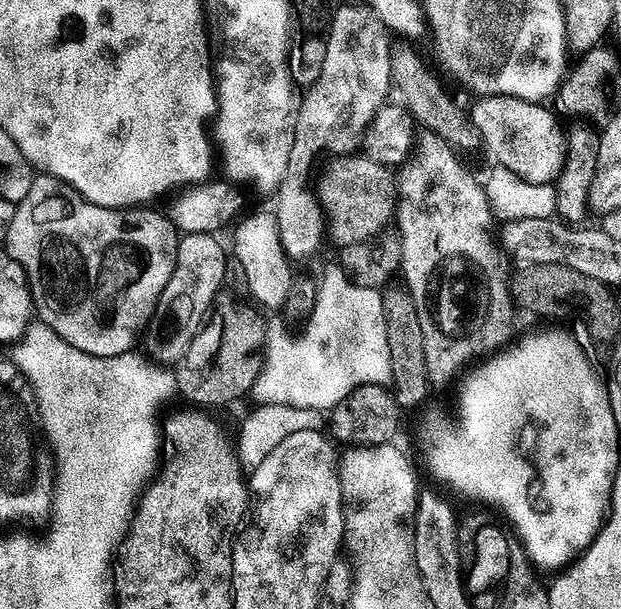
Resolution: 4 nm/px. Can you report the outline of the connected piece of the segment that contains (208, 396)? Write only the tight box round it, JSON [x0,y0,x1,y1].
[174,297,268,407]

